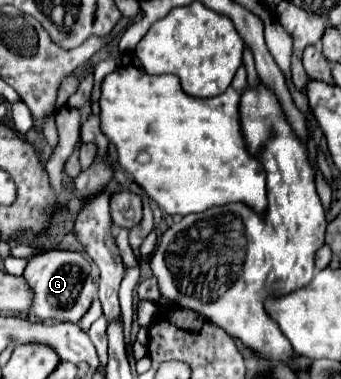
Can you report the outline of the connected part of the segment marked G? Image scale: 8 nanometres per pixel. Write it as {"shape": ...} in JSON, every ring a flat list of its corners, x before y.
{"shape":[[49,249,29,257,23,277,27,279,29,287,35,293,33,305,29,313,37,315,41,321,71,321,79,323,79,319,87,313,93,303,93,295,97,293,99,269,89,257,83,257,77,251,63,251,63,249]]}

